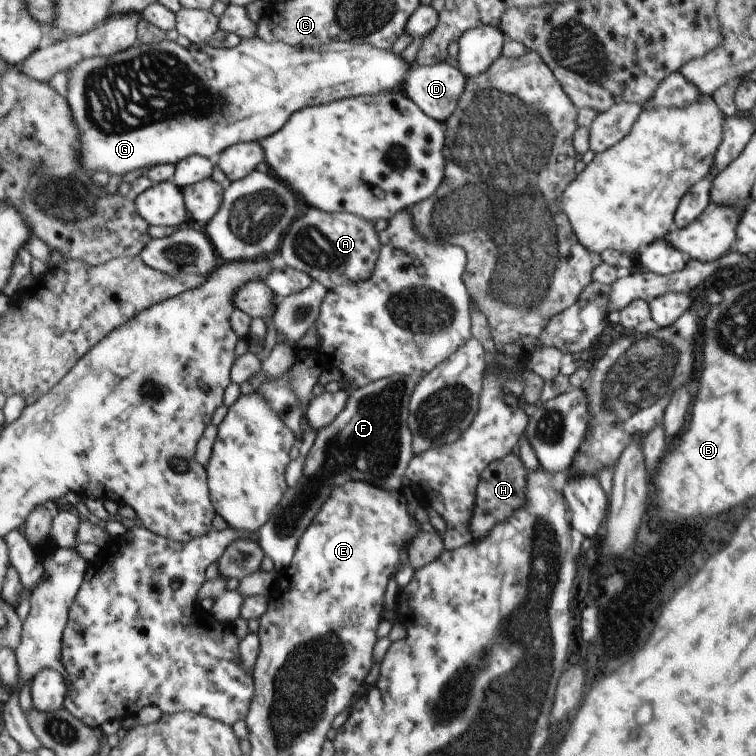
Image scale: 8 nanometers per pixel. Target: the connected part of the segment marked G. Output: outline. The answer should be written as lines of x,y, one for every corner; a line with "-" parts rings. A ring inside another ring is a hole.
258,36
244,38
235,48
212,48
208,44
193,44
191,48
186,48
178,42
166,40
142,44
115,56
86,58
68,71
71,84
67,96
73,105
76,120
84,130
82,172
90,172
90,176
96,176
98,172
124,176
140,168
154,168
160,164
178,165
193,155
219,159
236,144
269,139
268,136
280,132
290,118
306,106
403,90
413,65
407,63
398,52
367,43
336,40
317,48
296,47
284,42
266,42
-
130,108
142,108
142,116
138,118
138,114
134,114

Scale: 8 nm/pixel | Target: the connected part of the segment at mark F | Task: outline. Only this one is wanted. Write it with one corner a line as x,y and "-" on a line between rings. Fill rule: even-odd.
390,376
371,384
358,386
348,393
348,406
317,435
307,456
301,485
290,487
270,520
260,529
259,543
276,568
293,563
299,542
318,516
319,508
328,502
334,487
348,481
366,481
387,491
401,491
407,484
408,466
413,460
413,435
409,428
409,403
420,378

